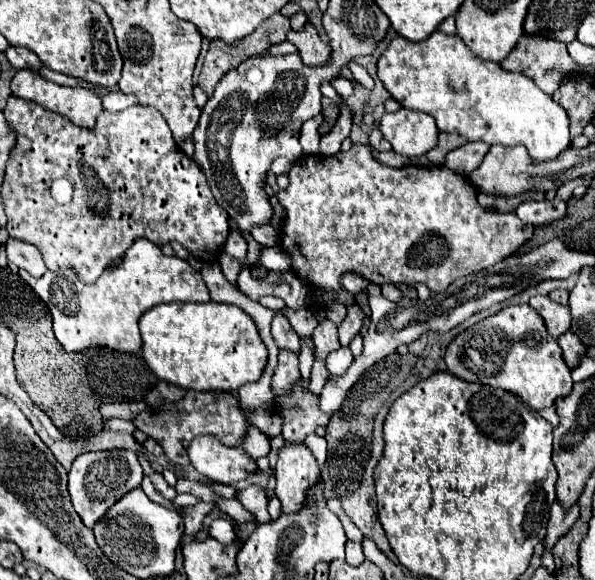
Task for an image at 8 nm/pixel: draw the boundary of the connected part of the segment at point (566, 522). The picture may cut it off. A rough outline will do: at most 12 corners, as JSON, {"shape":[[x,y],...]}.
{"shape":[[555,502],[543,540],[545,550],[553,550],[557,540],[573,528],[579,506],[563,512]]}

